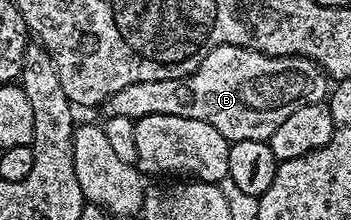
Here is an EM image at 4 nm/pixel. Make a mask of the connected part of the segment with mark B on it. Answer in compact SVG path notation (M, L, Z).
M223 45L211 49L207 57L193 70L190 75L182 79L168 79L167 81L139 81L135 85L127 85L127 89L119 89L110 99L103 104L106 116L118 115L131 117L134 121L152 115L170 115L171 117L191 117L195 121L207 121L230 144L247 141L268 140L275 129L295 109L303 109L303 105L315 105L326 102L331 91L331 80L325 70L315 61L298 55L264 55L253 50L249 45Z

